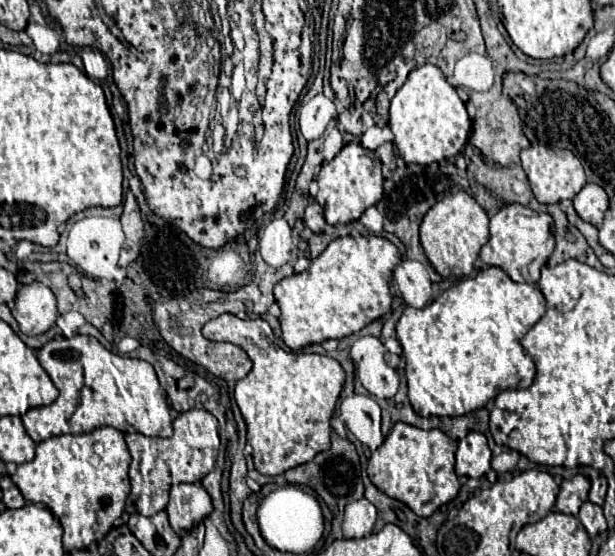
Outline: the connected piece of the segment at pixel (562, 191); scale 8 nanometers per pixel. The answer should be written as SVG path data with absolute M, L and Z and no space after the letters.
M533 145L525 151L521 151L521 163L523 163L523 169L527 173L527 179L529 179L529 185L533 189L533 195L539 203L545 203L545 205L551 205L551 203L559 203L563 199L573 199L581 189L583 185L587 183L585 181L585 171L583 171L583 165L579 163L579 159L567 151L567 149L561 149L561 151L553 151L549 147L541 147L541 145Z

